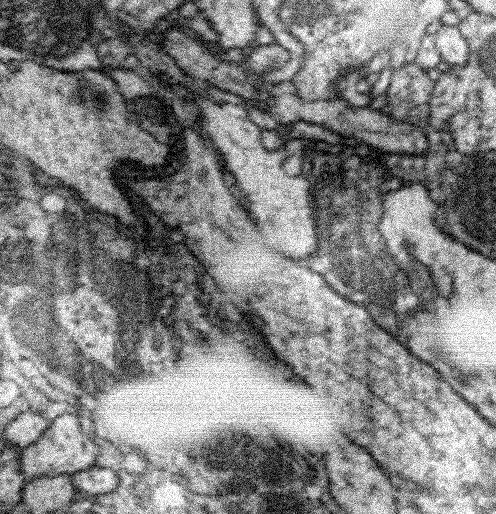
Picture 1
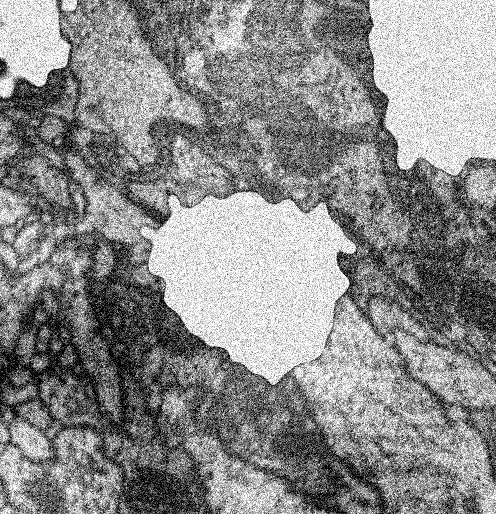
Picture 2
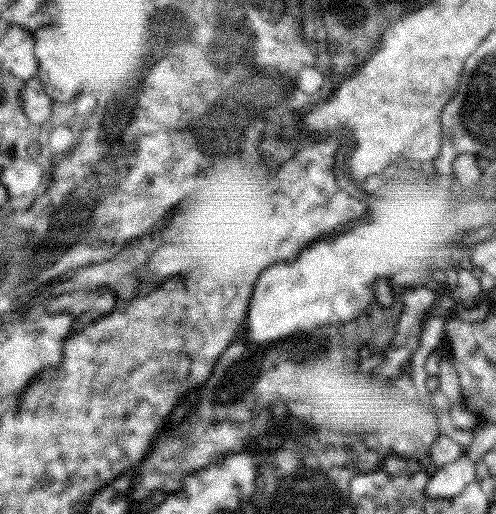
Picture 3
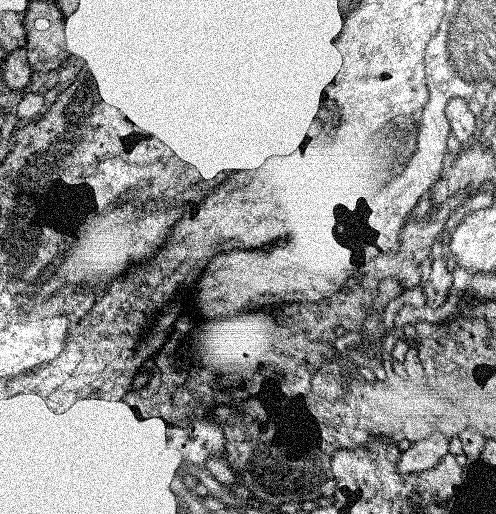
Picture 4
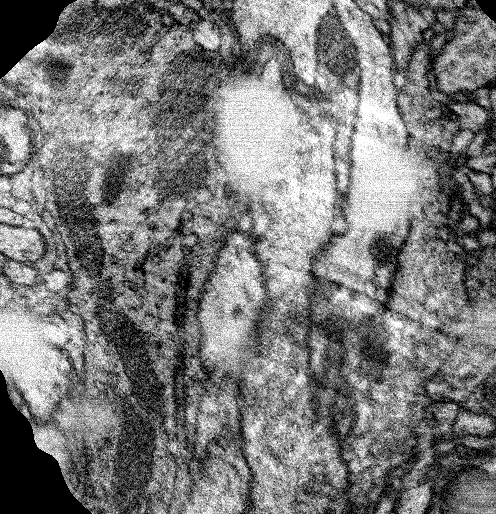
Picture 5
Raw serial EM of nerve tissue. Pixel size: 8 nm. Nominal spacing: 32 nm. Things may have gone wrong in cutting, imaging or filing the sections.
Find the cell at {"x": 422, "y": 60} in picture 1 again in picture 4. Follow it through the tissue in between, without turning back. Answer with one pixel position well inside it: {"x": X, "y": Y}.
{"x": 415, "y": 430}

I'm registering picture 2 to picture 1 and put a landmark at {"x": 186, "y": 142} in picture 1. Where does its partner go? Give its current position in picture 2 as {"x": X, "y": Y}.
{"x": 134, "y": 182}

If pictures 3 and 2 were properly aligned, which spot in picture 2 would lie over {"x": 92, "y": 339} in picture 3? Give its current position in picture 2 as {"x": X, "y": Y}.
{"x": 379, "y": 352}

